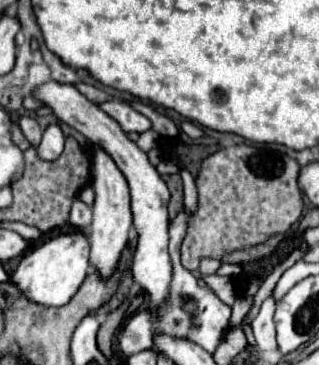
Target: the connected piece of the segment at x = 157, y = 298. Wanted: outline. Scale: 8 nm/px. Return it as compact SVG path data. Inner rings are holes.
M47 82L41 84L37 88L31 90L33 98L43 102L45 106L51 108L51 112L65 124L69 124L71 128L75 128L77 132L81 132L83 136L87 136L91 140L91 144L103 148L119 166L119 170L125 174L129 188L131 188L131 210L133 210L133 224L137 228L137 248L133 254L133 278L135 282L149 292L151 296L151 306L159 306L163 302L163 298L167 296L167 288L171 282L171 260L167 254L167 242L169 242L169 220L167 220L167 202L169 202L169 190L167 184L161 180L159 172L155 170L155 166L149 162L147 154L141 152L141 148L137 148L135 142L131 142L127 138L127 134L119 128L119 124L109 118L97 104L89 102L75 86L71 84L57 84L57 82Z

